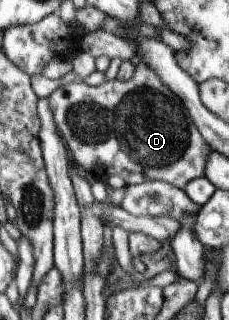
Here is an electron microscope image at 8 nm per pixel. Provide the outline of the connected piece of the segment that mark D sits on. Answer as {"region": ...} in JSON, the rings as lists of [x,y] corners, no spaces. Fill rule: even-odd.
{"region":[[[142,61],[135,67],[133,76],[125,81],[106,80],[99,86],[88,86],[82,81],[72,81],[52,91],[47,100],[53,120],[68,151],[68,158],[77,167],[92,175],[119,175],[125,185],[148,180],[160,180],[181,189],[186,182],[203,175],[208,144],[195,128],[188,110],[159,77]]]}

